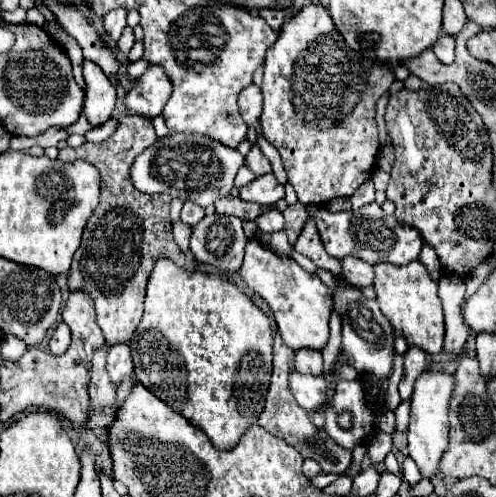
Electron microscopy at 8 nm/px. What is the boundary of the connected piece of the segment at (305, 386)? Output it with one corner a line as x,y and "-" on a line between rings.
292,372
290,388
296,402
306,412
314,412
326,402
326,380
322,376
306,376
300,372

